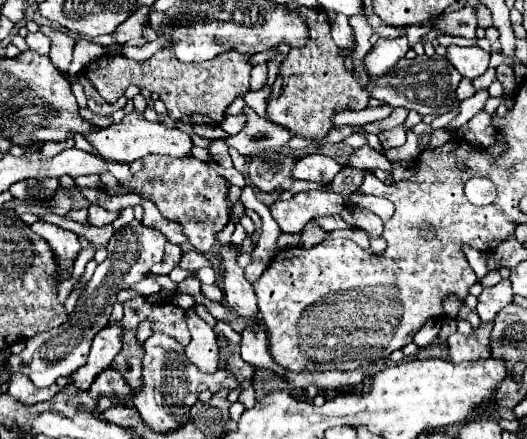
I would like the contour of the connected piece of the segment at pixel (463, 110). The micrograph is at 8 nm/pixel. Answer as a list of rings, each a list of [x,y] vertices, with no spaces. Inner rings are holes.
[[[477,90],[475,96],[463,100],[457,118],[453,118],[453,120],[447,124],[447,130],[449,130],[449,128],[451,128],[451,130],[459,130],[461,126],[465,126],[465,124],[467,124],[467,122],[469,122],[469,120],[479,112],[479,110],[483,110],[487,98],[489,98],[487,90]]]

